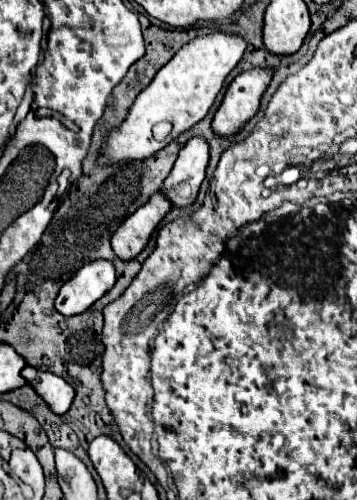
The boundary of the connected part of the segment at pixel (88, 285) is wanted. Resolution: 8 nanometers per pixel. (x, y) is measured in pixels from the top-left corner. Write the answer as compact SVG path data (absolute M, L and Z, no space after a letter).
M95 259L85 263L59 291L55 307L63 315L77 315L87 311L97 299L101 299L117 281L117 273L111 261Z

